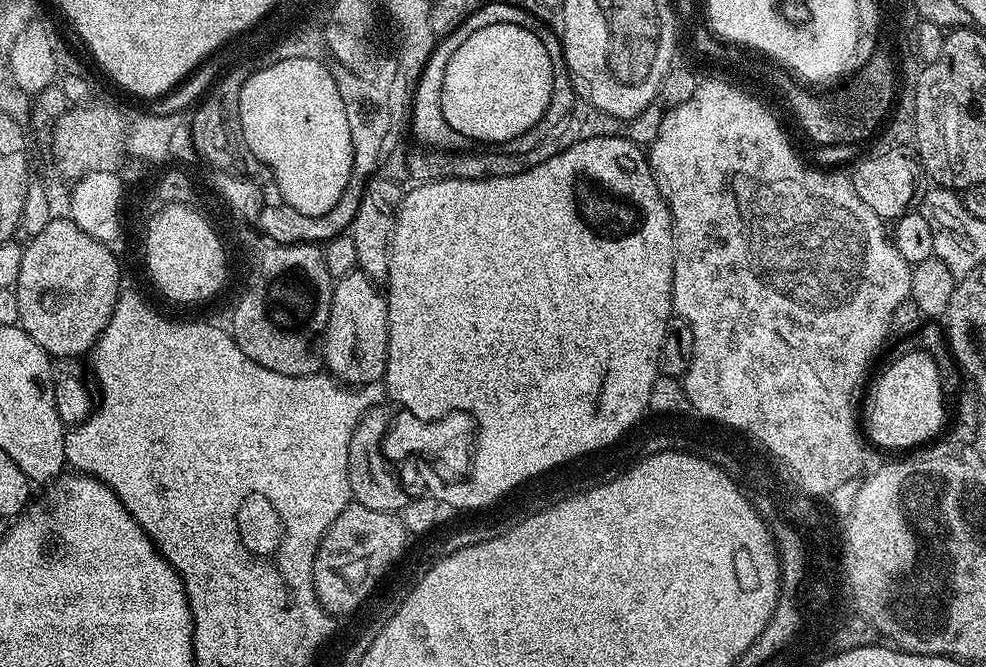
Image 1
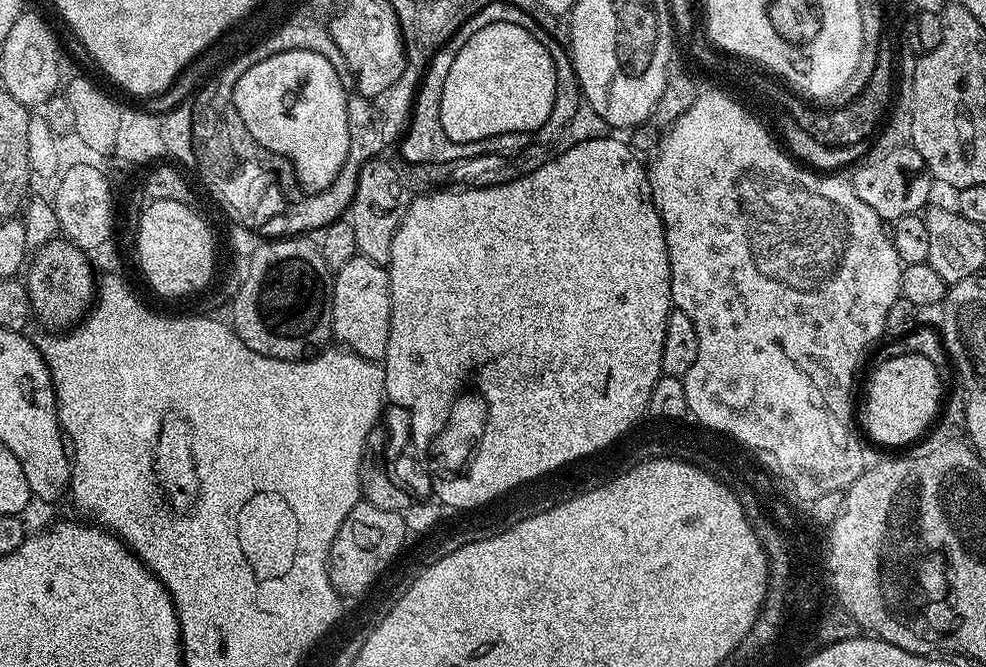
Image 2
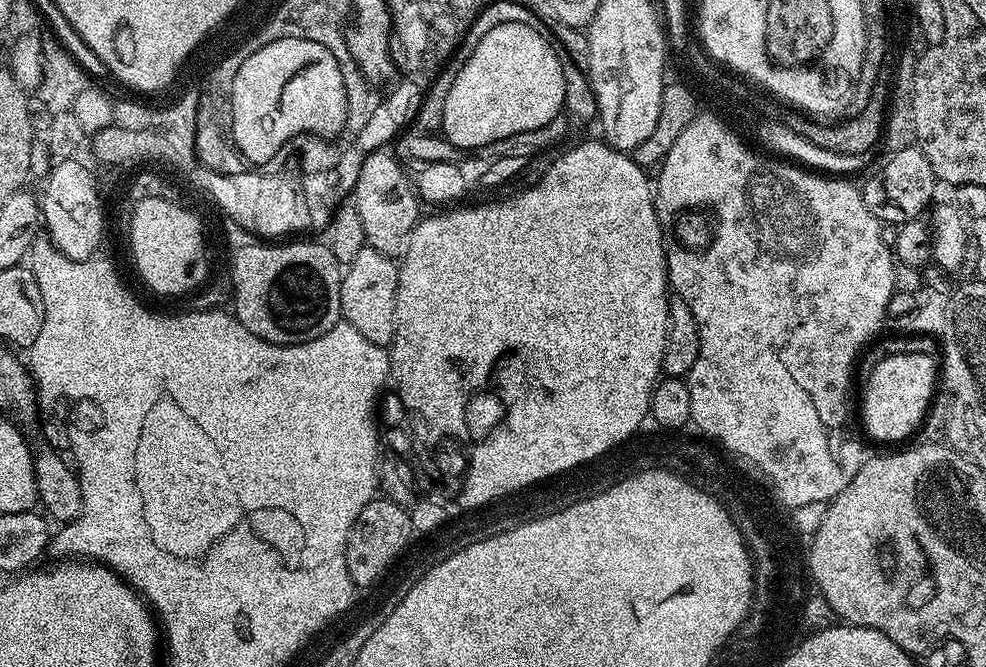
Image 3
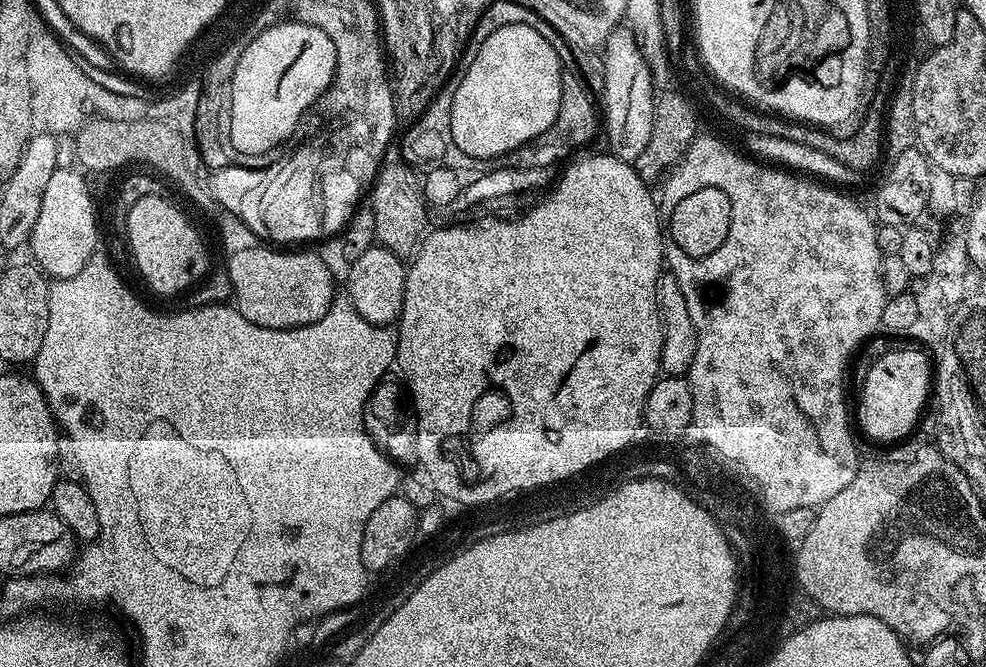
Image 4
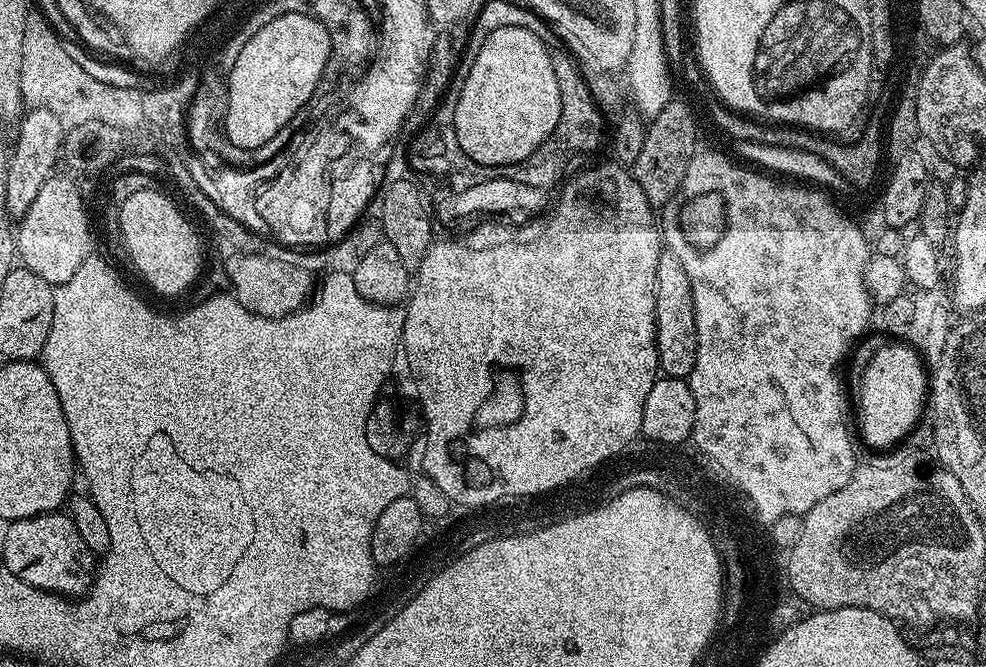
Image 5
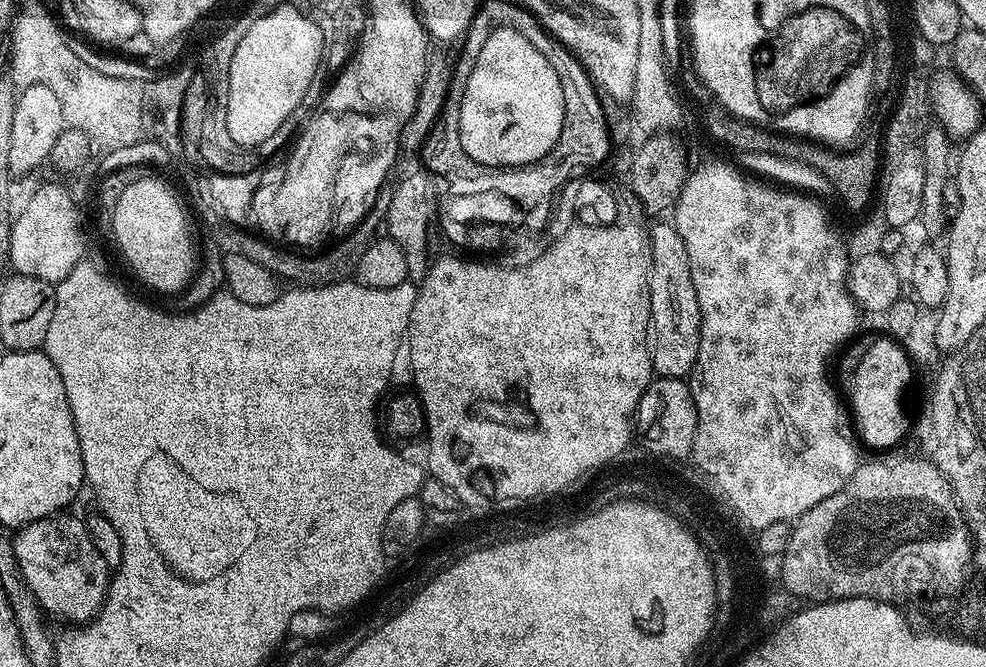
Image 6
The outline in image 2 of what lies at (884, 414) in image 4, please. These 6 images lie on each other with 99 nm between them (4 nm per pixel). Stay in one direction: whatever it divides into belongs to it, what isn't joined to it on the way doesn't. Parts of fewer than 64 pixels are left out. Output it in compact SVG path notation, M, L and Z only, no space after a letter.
M922 354L892 356L889 360L880 360L877 365L868 384L864 412L862 408L863 419L864 416L868 419L866 436L871 443L873 440L876 444L896 448L892 450L900 450L919 441L925 435L923 432L931 426L940 408L942 382L938 378L938 370L934 370L934 365L922 358Z

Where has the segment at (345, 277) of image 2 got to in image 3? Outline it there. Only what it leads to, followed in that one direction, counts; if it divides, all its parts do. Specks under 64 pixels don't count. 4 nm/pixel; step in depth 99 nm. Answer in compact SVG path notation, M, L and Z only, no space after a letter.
M363 247L343 269L340 281L340 310L354 330L375 344L391 345L395 336L395 300L398 298L400 270L393 257L370 247Z

